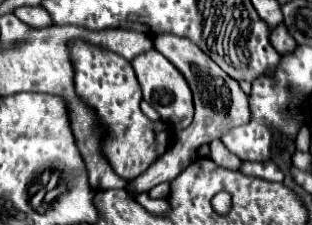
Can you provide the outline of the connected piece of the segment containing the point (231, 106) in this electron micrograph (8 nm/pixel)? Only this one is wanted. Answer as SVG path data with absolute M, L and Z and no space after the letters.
M156 35L156 39L152 39L156 51L160 51L168 61L172 61L172 65L184 75L184 79L188 81L192 95L194 95L194 113L196 113L196 121L192 121L190 127L186 127L184 131L178 133L178 139L174 145L168 147L168 151L142 175L138 175L134 181L128 183L126 191L136 197L140 193L148 193L154 185L164 183L164 181L172 181L176 179L184 169L186 169L186 159L192 161L196 155L196 149L212 139L218 137L218 133L212 129L214 125L226 125L226 131L230 127L238 127L248 123L250 115L250 107L248 107L248 97L246 93L240 89L240 85L230 79L224 71L220 71L220 67L198 47L194 45L190 39L186 37L176 37L176 35Z

